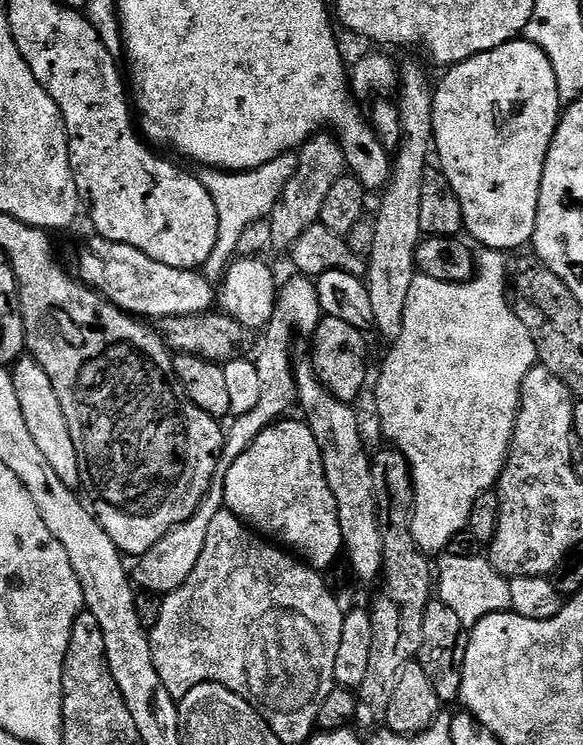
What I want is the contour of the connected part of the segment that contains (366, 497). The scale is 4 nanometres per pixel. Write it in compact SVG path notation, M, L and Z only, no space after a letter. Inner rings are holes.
M297 357L292 370L296 379L295 389L298 391L299 405L306 406L305 419L320 446L324 477L334 494L336 517L342 527L345 553L348 552L353 570L362 579L375 581L381 575L383 566L382 532L372 490L371 459L367 452L364 452L358 418L349 403L340 401L327 390L316 375L311 357Z

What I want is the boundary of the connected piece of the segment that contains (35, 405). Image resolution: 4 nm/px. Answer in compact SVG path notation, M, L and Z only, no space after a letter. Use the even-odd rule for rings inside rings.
M30 354L20 359L10 377L17 394L18 402L26 422L28 432L32 434L39 452L47 465L54 470L61 482L71 489L81 485L80 467L78 466L77 450L74 449L73 439L70 438L69 427L58 402L57 392L53 388L52 379L41 364Z

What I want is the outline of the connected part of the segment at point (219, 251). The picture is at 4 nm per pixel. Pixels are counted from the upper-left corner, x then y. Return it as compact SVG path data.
M277 161L264 164L263 167L252 170L252 178L246 172L225 172L223 170L204 170L199 173L201 183L207 185L208 192L215 204L216 229L212 231L215 246L208 256L212 263L212 284L223 281L227 269L234 260L232 254L232 236L236 231L243 231L246 226L265 219L274 209L288 180L293 175L293 169L279 168Z

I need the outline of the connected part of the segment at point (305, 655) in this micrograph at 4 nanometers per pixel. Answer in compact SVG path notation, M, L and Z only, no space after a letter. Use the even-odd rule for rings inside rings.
M220 510L216 517L213 515L209 519L206 540L194 570L190 570L190 574L182 586L178 586L161 599L164 601L160 604L156 625L150 628L152 660L154 670L157 671L160 679L161 689L173 698L184 696L191 688L199 684L220 684L226 690L247 700L249 704L267 710L270 706L296 708L296 704L311 705L321 691L316 686L316 632L312 632L312 624L308 624L308 621L304 620L304 612L296 612L296 604L300 604L300 596L304 596L304 584L300 584L300 580L308 580L309 565L299 559L297 559L298 561L291 560L286 553L279 552L278 549L271 548L268 544L263 544L252 532L255 531L249 530L244 521L227 510Z

